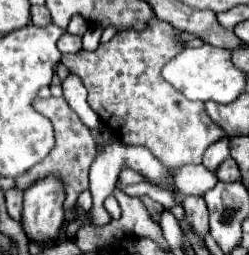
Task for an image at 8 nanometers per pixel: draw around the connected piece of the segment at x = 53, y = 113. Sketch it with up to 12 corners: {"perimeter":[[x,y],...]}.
{"perimeter":[[64,97],[32,103],[54,125],[48,157],[16,177],[20,189],[52,173],[66,187],[64,207],[88,189],[100,133]]}

